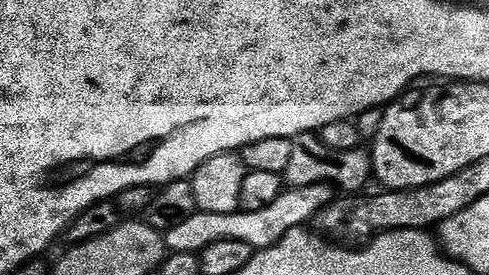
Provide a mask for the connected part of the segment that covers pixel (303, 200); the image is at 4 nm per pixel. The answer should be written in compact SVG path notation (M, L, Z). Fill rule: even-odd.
M321 183L311 187L290 187L283 190L282 195L276 197L276 201L272 201L272 205L268 205L268 209L241 210L236 213L204 213L199 211L198 214L188 217L188 221L183 221L182 224L176 225L172 230L165 232L166 246L170 251L176 253L192 253L193 255L198 254L208 245L212 245L212 241L248 241L248 245L252 245L256 249L271 247L281 241L292 228L306 227L318 212L332 202L335 195L335 188Z

